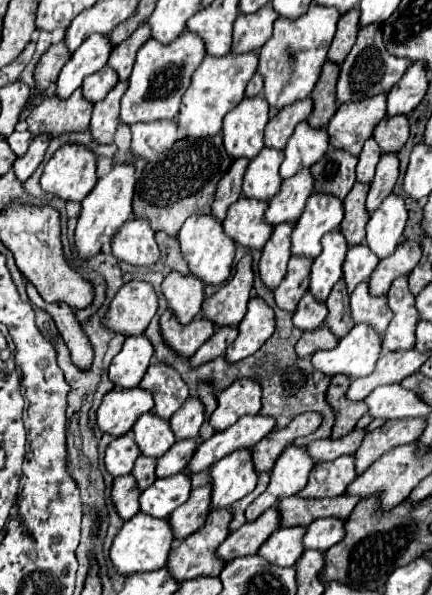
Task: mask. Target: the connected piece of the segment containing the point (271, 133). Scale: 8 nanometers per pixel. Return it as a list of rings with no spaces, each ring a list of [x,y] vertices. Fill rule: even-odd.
[[[311,96],[309,98],[303,98],[299,102],[293,102],[291,106],[285,106],[283,110],[279,110],[279,114],[275,118],[269,120],[267,128],[265,128],[265,146],[271,146],[271,148],[279,148],[283,150],[287,140],[291,138],[295,126],[303,120],[309,118],[313,110],[313,100]]]

